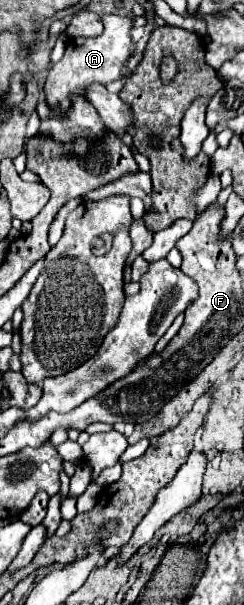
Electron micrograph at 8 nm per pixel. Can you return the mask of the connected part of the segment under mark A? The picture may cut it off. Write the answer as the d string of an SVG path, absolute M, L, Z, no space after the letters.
M102 16L104 22L104 34L96 38L70 38L66 52L60 62L52 64L44 82L44 94L46 104L54 118L66 118L72 110L72 98L74 96L86 96L86 90L90 84L102 84L108 86L110 82L124 80L124 68L128 58L132 56L132 18L128 16Z

